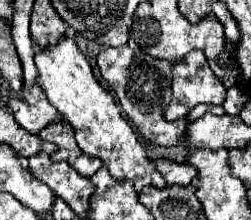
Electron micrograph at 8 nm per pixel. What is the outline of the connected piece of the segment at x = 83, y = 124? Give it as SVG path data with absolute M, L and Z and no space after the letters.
M63 37L59 43L47 45L41 51L37 51L35 67L39 71L37 75L39 87L45 91L49 103L75 129L75 139L83 153L91 157L99 157L115 179L135 181L137 191L141 191L145 185L165 187L163 175L147 159L145 149L137 141L135 131L119 113L113 95L107 93L95 79L87 57L79 51L73 37Z

